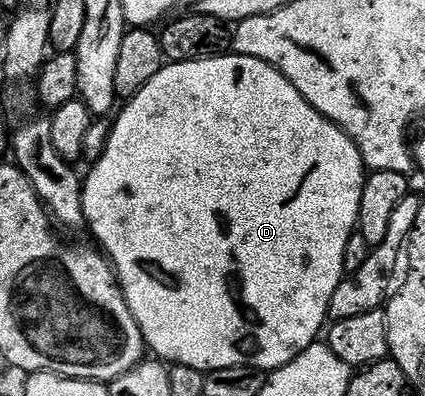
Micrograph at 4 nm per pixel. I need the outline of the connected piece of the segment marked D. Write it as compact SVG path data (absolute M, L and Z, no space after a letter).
M223 53L221 55L213 55L207 59L201 59L200 61L167 62L155 73L152 81L148 81L148 85L144 85L144 89L140 89L135 95L129 96L123 103L126 104L123 105L122 112L118 116L116 116L117 114L113 116L106 147L100 153L99 159L89 164L88 169L90 169L90 172L84 175L82 179L82 217L85 226L87 228L90 226L91 233L98 238L96 240L97 246L104 252L110 266L114 269L115 275L118 276L118 284L124 293L124 301L140 329L143 344L149 350L151 347L155 351L151 352L159 360L192 365L196 369L203 371L203 373L212 369L224 369L224 365L248 365L269 373L275 367L292 361L292 357L296 357L296 353L300 353L310 343L315 342L319 338L320 332L328 319L328 308L332 293L344 277L342 270L344 245L348 245L348 237L355 234L362 187L366 183L368 174L368 168L360 157L360 149L356 149L356 145L352 141L352 137L348 137L348 133L344 133L331 119L324 117L312 105L308 105L308 101L304 101L304 97L277 69L256 57L248 57L247 55Z

